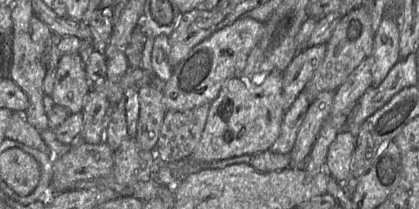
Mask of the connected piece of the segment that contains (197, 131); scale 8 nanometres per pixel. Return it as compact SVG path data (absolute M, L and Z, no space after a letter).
M207 103L186 111L166 111L155 148L160 162L190 158L201 139L209 109L210 103Z

